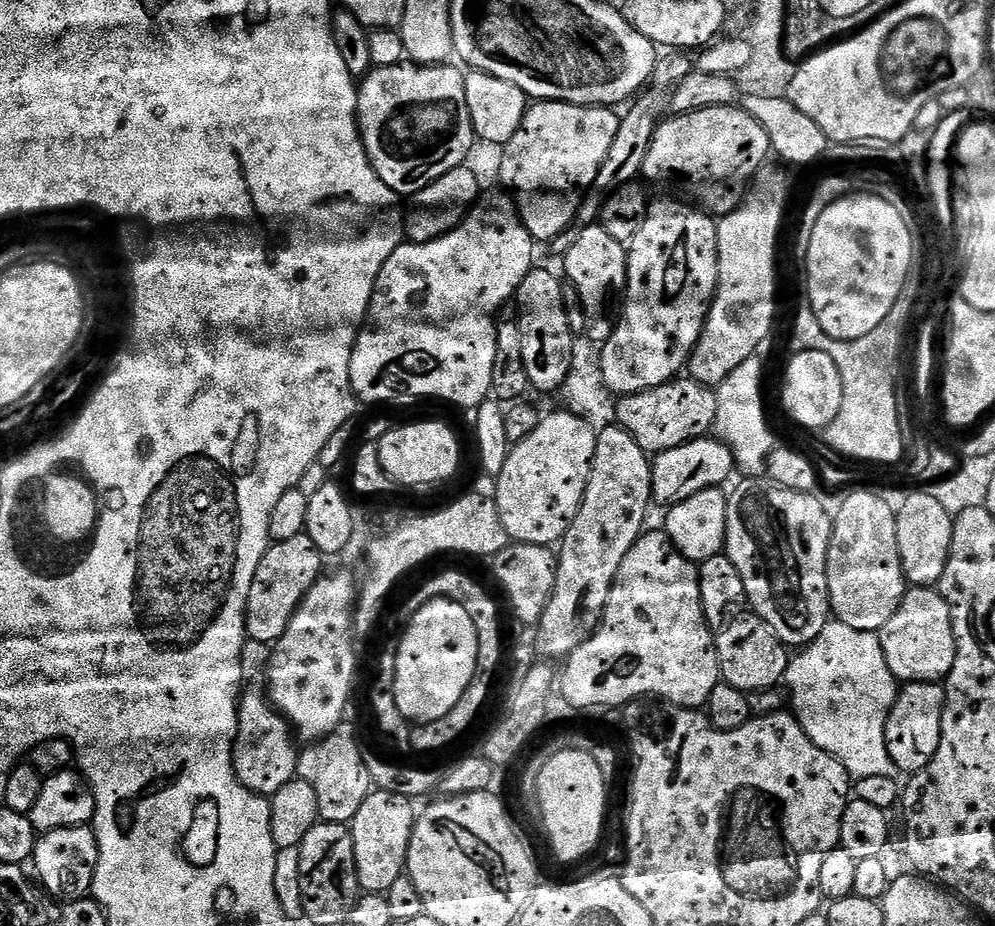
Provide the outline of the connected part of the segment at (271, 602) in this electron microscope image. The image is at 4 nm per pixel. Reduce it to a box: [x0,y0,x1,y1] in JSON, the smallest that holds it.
[244,532,325,646]

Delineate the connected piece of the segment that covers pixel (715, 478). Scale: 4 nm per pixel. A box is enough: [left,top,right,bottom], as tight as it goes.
[651,438,734,506]

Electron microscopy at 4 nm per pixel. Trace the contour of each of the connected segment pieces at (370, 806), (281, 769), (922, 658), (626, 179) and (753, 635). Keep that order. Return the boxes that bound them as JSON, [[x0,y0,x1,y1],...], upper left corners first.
[[350,790,418,894],[232,688,297,798],[878,587,956,681],[574,50,694,229],[714,614,789,692]]

